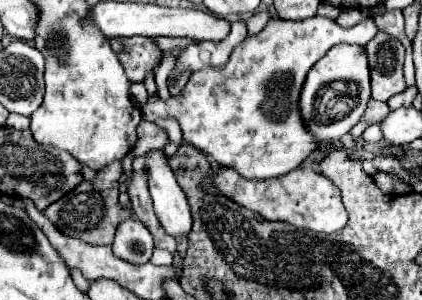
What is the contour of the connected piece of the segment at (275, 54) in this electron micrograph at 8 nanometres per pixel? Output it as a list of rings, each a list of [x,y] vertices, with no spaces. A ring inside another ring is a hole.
[[[313,16],[313,18],[297,20],[297,22],[279,20],[279,18],[269,20],[269,24],[257,36],[247,38],[243,44],[239,44],[233,50],[231,60],[223,68],[203,68],[191,74],[187,86],[183,88],[179,96],[145,104],[141,108],[143,118],[153,122],[155,118],[161,118],[161,116],[175,116],[181,124],[185,142],[197,146],[207,156],[215,158],[221,166],[239,172],[243,178],[267,180],[267,178],[283,176],[295,170],[317,148],[317,140],[305,130],[299,116],[299,106],[297,106],[299,92],[309,68],[333,44],[349,42],[349,44],[363,46],[375,36],[375,32],[377,32],[377,26],[373,20],[361,22],[349,30],[341,28],[337,22],[323,16]],[[271,110],[279,110],[279,116],[273,116]]]

